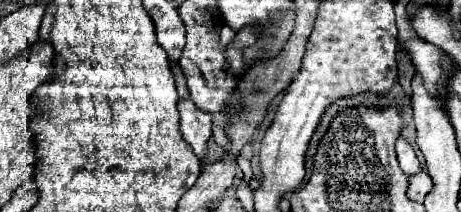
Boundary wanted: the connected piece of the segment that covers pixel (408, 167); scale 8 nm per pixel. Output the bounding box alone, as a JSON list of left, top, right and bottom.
[396,137,422,175]

